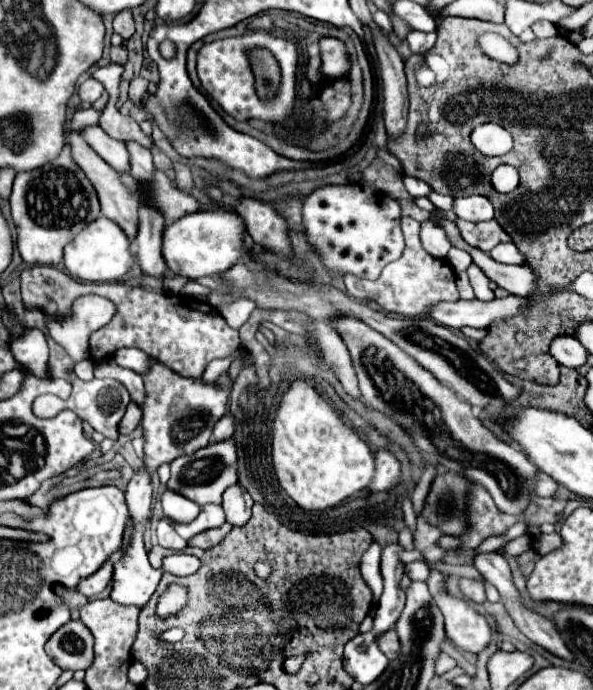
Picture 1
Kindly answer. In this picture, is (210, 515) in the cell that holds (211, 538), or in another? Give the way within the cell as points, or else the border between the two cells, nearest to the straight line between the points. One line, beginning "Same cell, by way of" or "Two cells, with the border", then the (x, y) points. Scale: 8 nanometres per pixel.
Two cells, with the border (188, 541), (193, 536), (198, 536), (199, 534), (206, 532), (207, 530), (220, 528), (224, 523), (226, 523)

